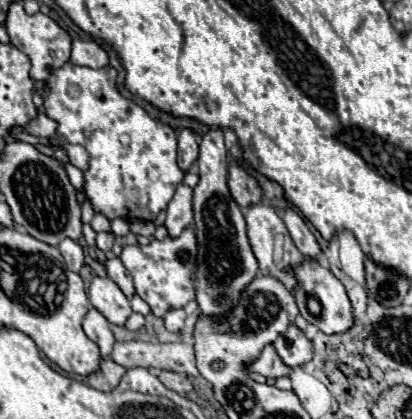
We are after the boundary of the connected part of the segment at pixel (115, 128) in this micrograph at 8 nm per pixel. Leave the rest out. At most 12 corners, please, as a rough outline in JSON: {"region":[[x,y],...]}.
{"region":[[114,68],[46,80],[58,138],[90,156],[96,214],[152,222],[184,178],[176,132]]}

